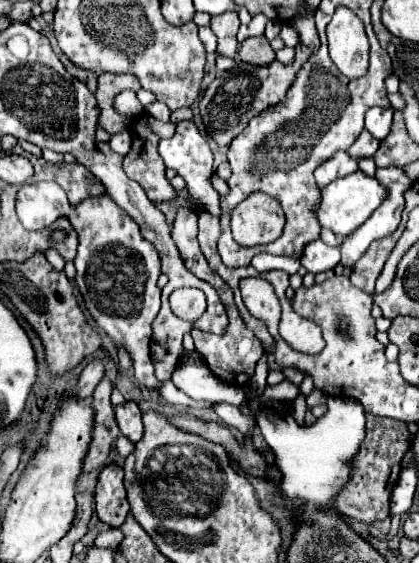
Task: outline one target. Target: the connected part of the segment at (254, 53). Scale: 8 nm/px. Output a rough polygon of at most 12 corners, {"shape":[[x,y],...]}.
{"shape":[[250,37],[242,43],[238,57],[262,67],[276,59],[268,39]]}

